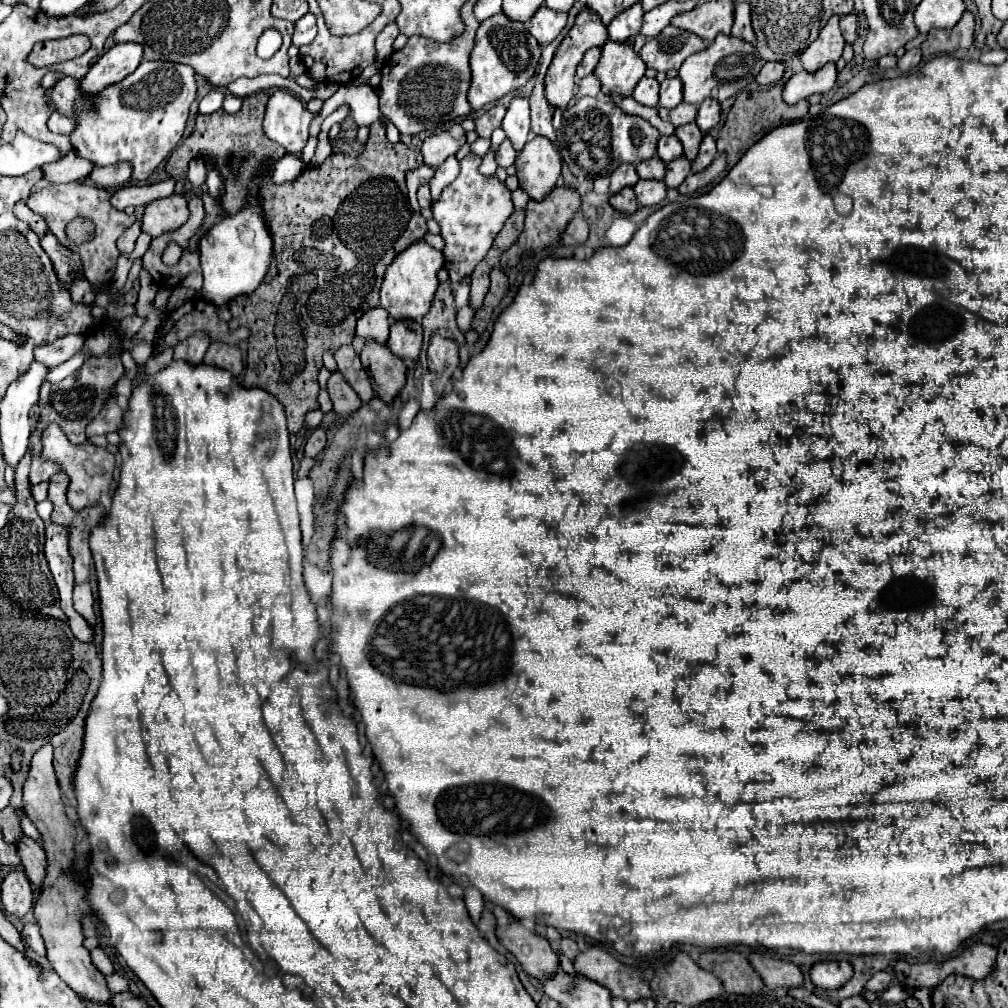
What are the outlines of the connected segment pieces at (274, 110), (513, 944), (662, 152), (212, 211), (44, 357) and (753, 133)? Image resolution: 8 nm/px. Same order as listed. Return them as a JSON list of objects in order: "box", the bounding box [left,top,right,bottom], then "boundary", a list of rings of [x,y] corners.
[{"box":[264,90,314,154],"boundary":[[[276,90],[266,106],[264,134],[286,148],[288,154],[302,152],[314,114],[288,90]]]},{"box":[496,922,560,980],"boundary":[[[514,922],[508,928],[498,928],[496,934],[500,944],[516,956],[526,974],[536,980],[548,980],[548,976],[556,976],[560,962],[552,952],[548,940],[520,922]]]},{"box":[658,136,682,162],"boundary":[[[660,136],[660,140],[658,140],[658,156],[664,162],[670,162],[676,156],[682,156],[680,140],[676,136]]]},{"box":[202,184,222,230],"boundary":[[[202,184],[202,200],[204,200],[204,206],[206,206],[206,214],[208,214],[208,218],[204,220],[204,228],[208,230],[210,226],[214,226],[216,222],[220,222],[222,220],[222,208],[220,208],[220,204],[208,194],[208,186],[206,184]]]},{"box":[34,336,84,368],"boundary":[[[62,336],[52,344],[42,344],[34,348],[34,362],[48,364],[48,368],[58,366],[80,352],[84,336]]]},{"box":[716,84,808,156],"boundary":[[[782,84],[770,86],[766,90],[756,90],[756,92],[740,92],[736,96],[734,106],[730,108],[724,126],[718,132],[716,144],[718,144],[718,152],[726,154],[726,156],[736,156],[740,152],[744,152],[748,146],[752,146],[756,140],[760,140],[770,128],[774,126],[782,126],[782,124],[790,124],[796,120],[802,120],[808,114],[808,100],[800,100],[798,104],[784,104],[782,100]]]}]

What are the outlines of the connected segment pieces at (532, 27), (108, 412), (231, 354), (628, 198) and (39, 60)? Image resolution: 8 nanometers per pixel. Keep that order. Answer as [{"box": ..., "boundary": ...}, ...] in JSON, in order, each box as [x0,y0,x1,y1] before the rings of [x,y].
[{"box":[528,4,566,44],"boundary":[[[542,4],[532,20],[528,22],[528,32],[538,40],[538,44],[550,44],[566,26],[566,14],[550,10],[546,4]]]},{"box":[86,396,122,436],"boundary":[[[110,396],[108,404],[104,404],[104,408],[100,410],[100,414],[94,420],[90,420],[90,424],[86,426],[86,436],[112,432],[112,430],[118,428],[120,420],[122,420],[122,408],[118,406],[116,398]]]},{"box":[204,340,244,376],"boundary":[[[216,340],[214,344],[210,344],[206,356],[204,356],[206,364],[230,370],[234,376],[240,376],[244,370],[244,362],[242,362],[242,350],[238,346],[230,346],[224,344],[220,340]]]},{"box":[610,188,638,214],"boundary":[[[622,188],[620,192],[612,194],[610,204],[612,204],[612,208],[616,208],[618,212],[624,212],[624,214],[634,214],[638,208],[632,188]]]},{"box":[28,34,90,66],"boundary":[[[74,34],[68,38],[60,40],[50,40],[50,42],[40,42],[34,46],[34,50],[28,56],[28,62],[34,66],[50,66],[54,62],[64,62],[70,58],[82,56],[90,48],[88,38],[82,34]]]}]

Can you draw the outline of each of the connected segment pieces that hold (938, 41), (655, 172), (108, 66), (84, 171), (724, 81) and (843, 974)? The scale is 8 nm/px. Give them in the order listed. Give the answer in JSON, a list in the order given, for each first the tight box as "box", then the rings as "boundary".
[{"box":[922,12,976,60],"boundary":[[[964,12],[960,22],[950,30],[934,28],[932,32],[928,32],[926,40],[922,42],[924,60],[930,60],[932,56],[938,56],[938,54],[954,52],[958,48],[970,48],[974,42],[974,24],[976,24],[974,14]]]},{"box":[636,156,666,180],"boundary":[[[654,156],[652,160],[640,162],[636,166],[636,170],[638,170],[638,176],[640,178],[656,178],[656,180],[662,180],[664,174],[666,174],[666,164],[658,156]]]},{"box":[82,44,144,92],"boundary":[[[114,44],[104,56],[98,58],[96,64],[92,64],[90,72],[82,80],[82,88],[86,92],[98,92],[114,82],[120,82],[138,68],[142,58],[144,50],[140,44]]]},{"box":[40,150,92,184],"boundary":[[[71,150],[64,158],[56,162],[56,166],[44,164],[40,166],[40,170],[44,172],[42,180],[50,184],[62,184],[62,182],[74,182],[80,176],[88,176],[92,170],[92,164],[84,160],[76,151]]]},{"box":[678,34,764,104],"boundary":[[[720,34],[712,40],[712,44],[706,50],[692,54],[682,64],[678,76],[684,84],[684,90],[682,90],[684,102],[700,104],[704,98],[716,98],[718,102],[726,100],[738,94],[740,90],[744,90],[746,86],[750,86],[762,66],[764,66],[764,60],[760,60],[760,54],[756,52],[754,44],[748,44],[746,40],[734,38],[734,36]]]},{"box":[810,960,854,990],"boundary":[[[846,960],[838,962],[818,962],[810,970],[812,984],[820,990],[838,990],[854,976],[852,966]]]}]

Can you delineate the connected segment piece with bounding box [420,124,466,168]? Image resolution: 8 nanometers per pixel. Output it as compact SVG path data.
M454 124L446 132L428 136L420 148L420 152L424 156L424 164L428 164L432 168L440 166L448 156L456 154L464 142L466 142L466 134L464 134L460 124Z

